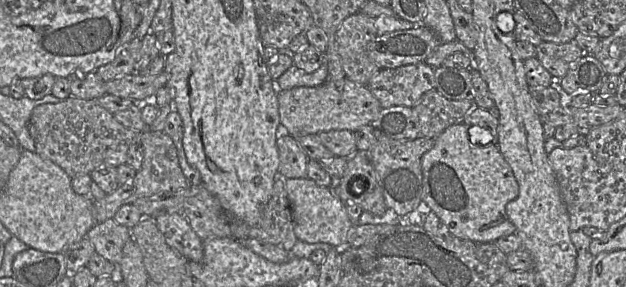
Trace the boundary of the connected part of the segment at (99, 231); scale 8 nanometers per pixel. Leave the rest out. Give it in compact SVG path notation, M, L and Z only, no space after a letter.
M110 218L92 227L86 237L97 254L118 266L122 258L123 247L132 235L130 228Z

